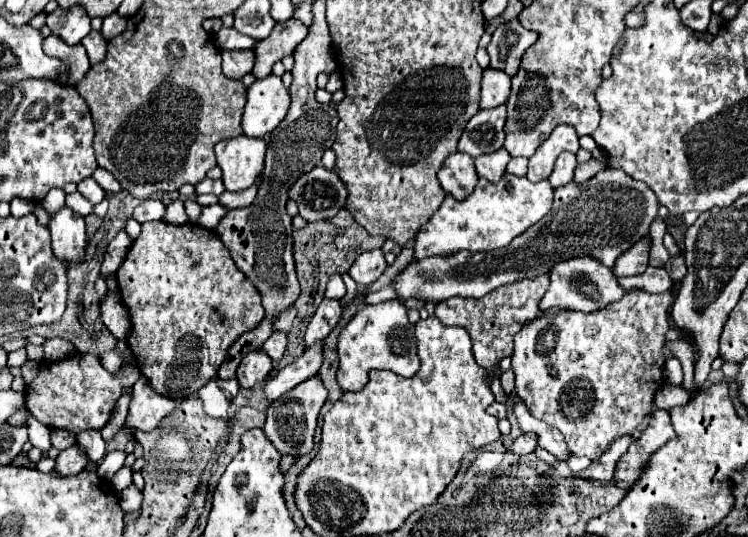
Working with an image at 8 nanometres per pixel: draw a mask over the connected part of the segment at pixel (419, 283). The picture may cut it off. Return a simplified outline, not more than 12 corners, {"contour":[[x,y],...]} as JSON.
{"contour":[[606,167],[496,253],[414,261],[402,299],[482,299],[580,255],[614,267],[658,215]]}

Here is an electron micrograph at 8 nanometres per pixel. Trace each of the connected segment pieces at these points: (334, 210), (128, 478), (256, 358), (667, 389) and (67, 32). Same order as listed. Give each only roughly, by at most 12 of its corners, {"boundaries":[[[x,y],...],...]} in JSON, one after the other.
{"boundaries":[[[318,165],[292,185],[306,221],[338,215],[344,181]],[[130,467],[122,469],[112,477],[114,491],[132,485]],[[262,351],[248,353],[238,365],[240,387],[264,383],[272,361]],[[660,387],[654,397],[658,409],[684,405],[688,395],[682,387]],[[80,7],[56,9],[46,25],[68,45],[90,31],[90,17]]]}

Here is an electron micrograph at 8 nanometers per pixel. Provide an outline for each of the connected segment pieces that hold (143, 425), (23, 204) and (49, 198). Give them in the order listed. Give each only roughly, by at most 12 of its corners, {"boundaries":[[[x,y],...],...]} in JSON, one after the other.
{"boundaries":[[[148,381],[132,389],[124,427],[154,431],[180,401],[162,399],[148,389]],[[20,199],[10,203],[12,215],[20,218],[32,213],[34,205]],[[52,189],[42,207],[52,215],[64,205],[64,191]]]}

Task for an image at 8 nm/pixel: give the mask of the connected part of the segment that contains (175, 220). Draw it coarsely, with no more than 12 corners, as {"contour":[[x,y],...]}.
{"contour":[[176,199],[166,207],[164,221],[182,225],[188,221],[184,201]]}

